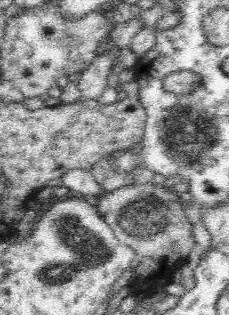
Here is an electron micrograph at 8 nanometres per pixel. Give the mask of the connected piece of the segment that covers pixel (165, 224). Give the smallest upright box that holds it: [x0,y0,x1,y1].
[96,182,194,295]

